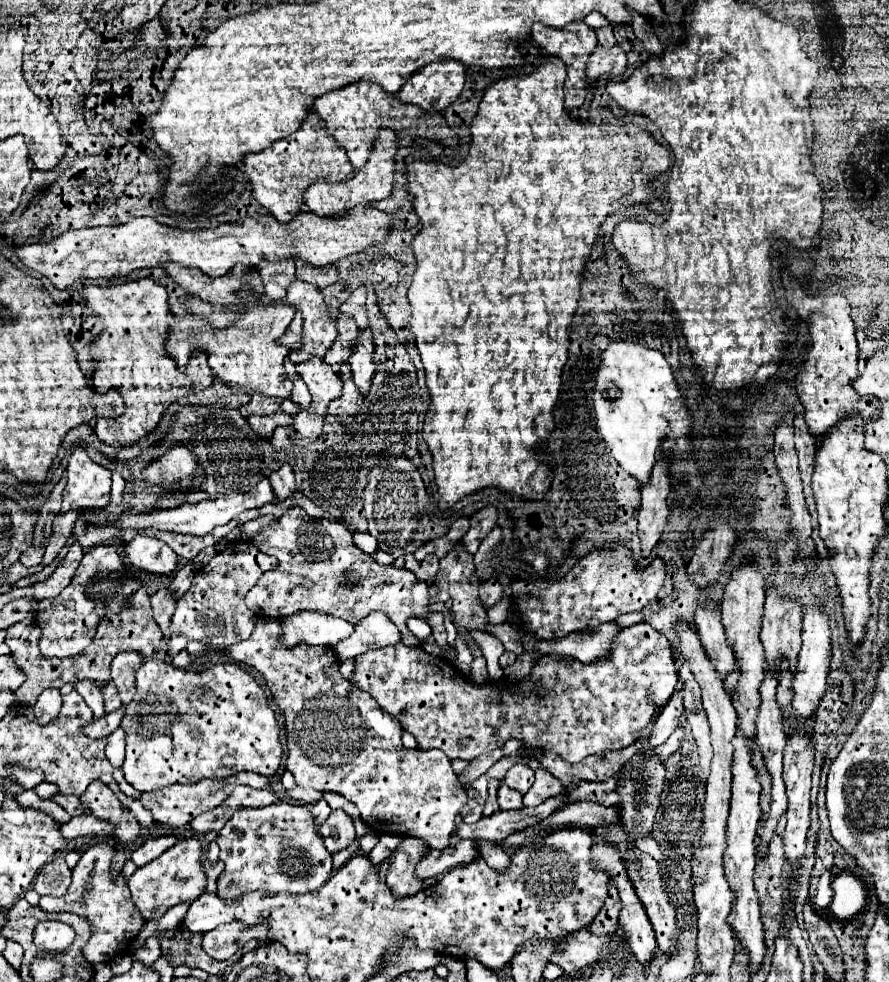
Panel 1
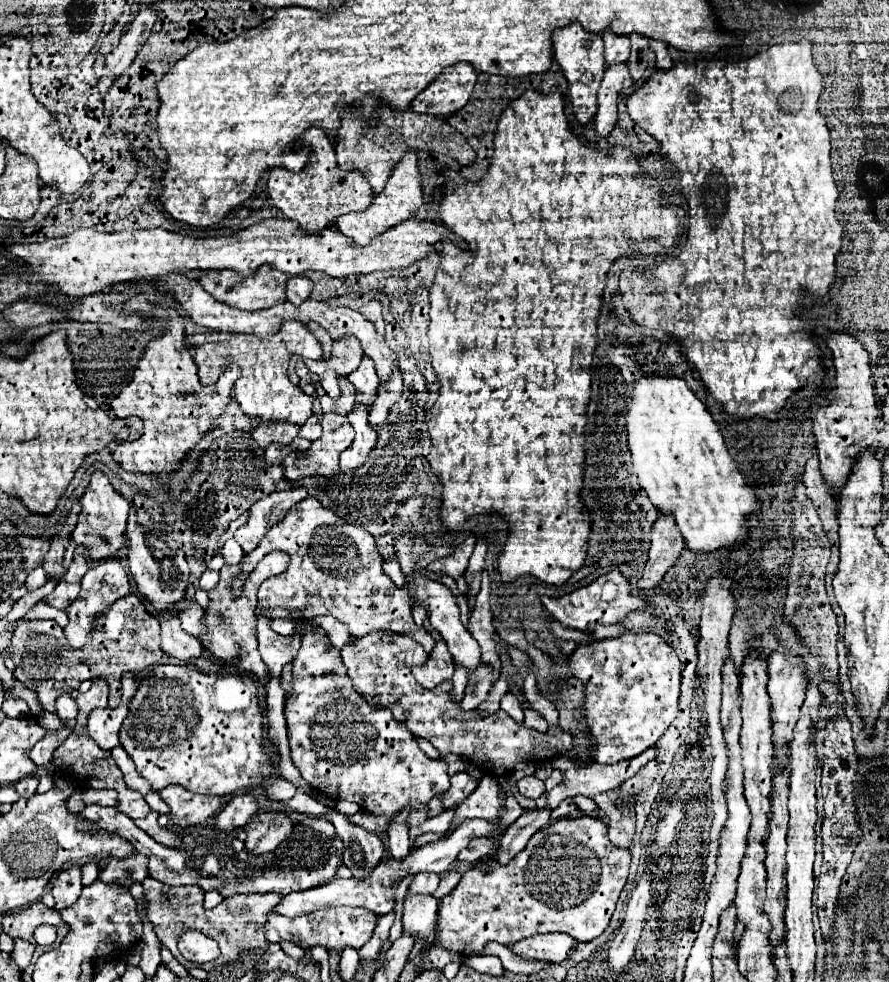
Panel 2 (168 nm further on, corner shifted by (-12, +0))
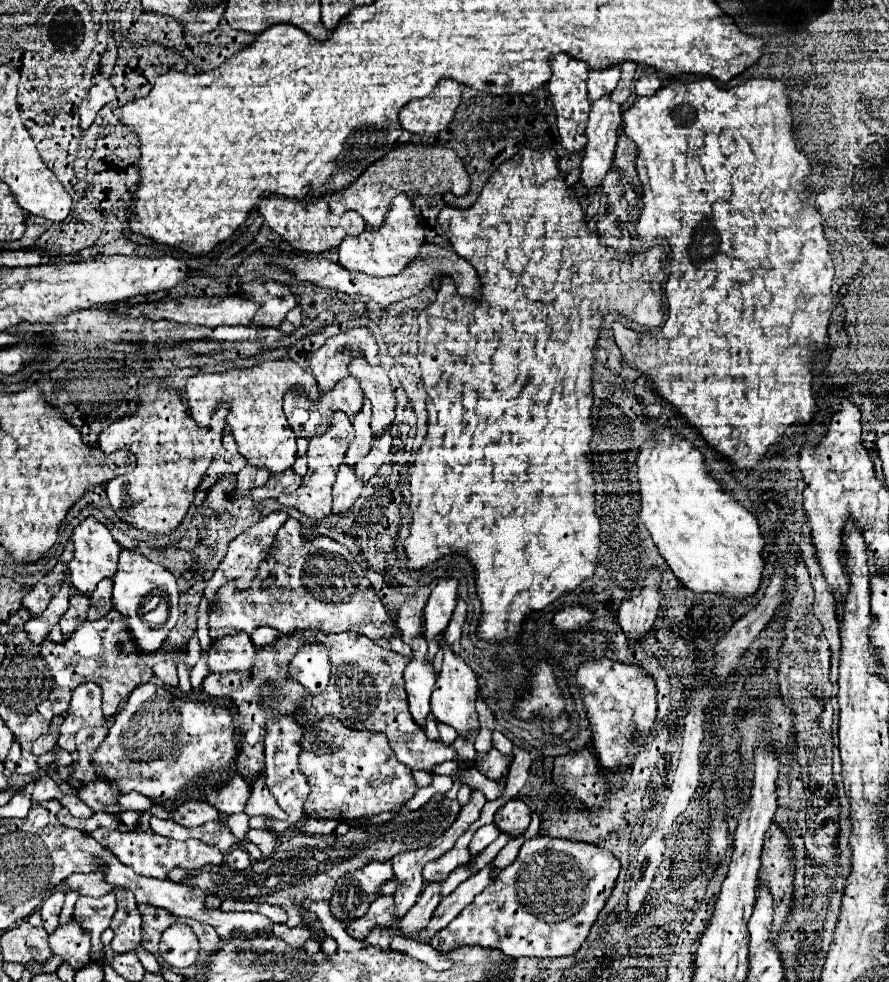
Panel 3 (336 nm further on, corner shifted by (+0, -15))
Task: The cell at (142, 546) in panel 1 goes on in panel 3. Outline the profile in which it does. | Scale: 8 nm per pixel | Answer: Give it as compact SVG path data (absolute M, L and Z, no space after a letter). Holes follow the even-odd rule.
M123 550L119 556L117 574L113 576L113 584L113 606L125 618L125 628L131 634L133 642L139 646L139 652L157 652L179 618L179 590L175 576L163 566L147 560L145 556L133 550Z

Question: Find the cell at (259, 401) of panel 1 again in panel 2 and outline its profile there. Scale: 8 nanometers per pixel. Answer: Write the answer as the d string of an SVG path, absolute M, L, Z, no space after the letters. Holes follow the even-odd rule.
M261 421L253 429L253 439L259 447L267 447L269 443L281 443L287 445L299 435L299 425L289 421Z

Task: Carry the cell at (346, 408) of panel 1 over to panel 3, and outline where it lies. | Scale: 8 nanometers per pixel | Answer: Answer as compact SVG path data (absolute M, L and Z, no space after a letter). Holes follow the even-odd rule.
M341 466L337 480L333 484L333 514L349 512L355 500L361 496L361 480L357 478L355 470L349 466Z

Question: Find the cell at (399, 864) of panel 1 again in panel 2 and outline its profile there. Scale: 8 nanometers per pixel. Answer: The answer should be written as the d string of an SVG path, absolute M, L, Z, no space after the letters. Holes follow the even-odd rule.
M405 895L403 903L403 935L409 935L417 941L433 943L433 927L435 927L435 915L437 913L437 899L433 895Z

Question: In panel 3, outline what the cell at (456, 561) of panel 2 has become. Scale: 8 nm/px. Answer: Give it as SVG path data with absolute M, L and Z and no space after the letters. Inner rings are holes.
M441 578L439 584L433 588L429 602L425 606L425 638L431 646L431 654L433 656L433 648L437 648L437 636L447 628L453 610L457 604L457 582L453 578Z

